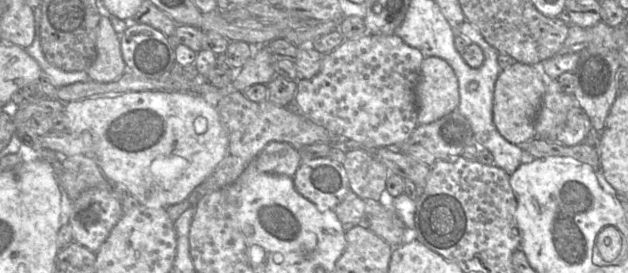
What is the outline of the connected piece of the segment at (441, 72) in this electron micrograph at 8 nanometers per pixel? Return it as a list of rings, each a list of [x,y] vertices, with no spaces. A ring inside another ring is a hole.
[[[425,57],[416,86],[417,121],[432,123],[457,110],[460,97],[458,79],[452,67],[439,57]]]

